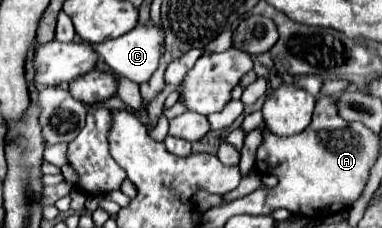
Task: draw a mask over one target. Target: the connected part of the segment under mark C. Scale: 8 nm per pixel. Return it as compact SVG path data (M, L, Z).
M150 22L148 26L134 28L120 38L94 44L92 50L96 50L96 54L114 72L142 84L150 80L152 72L158 68L162 38L164 32Z

